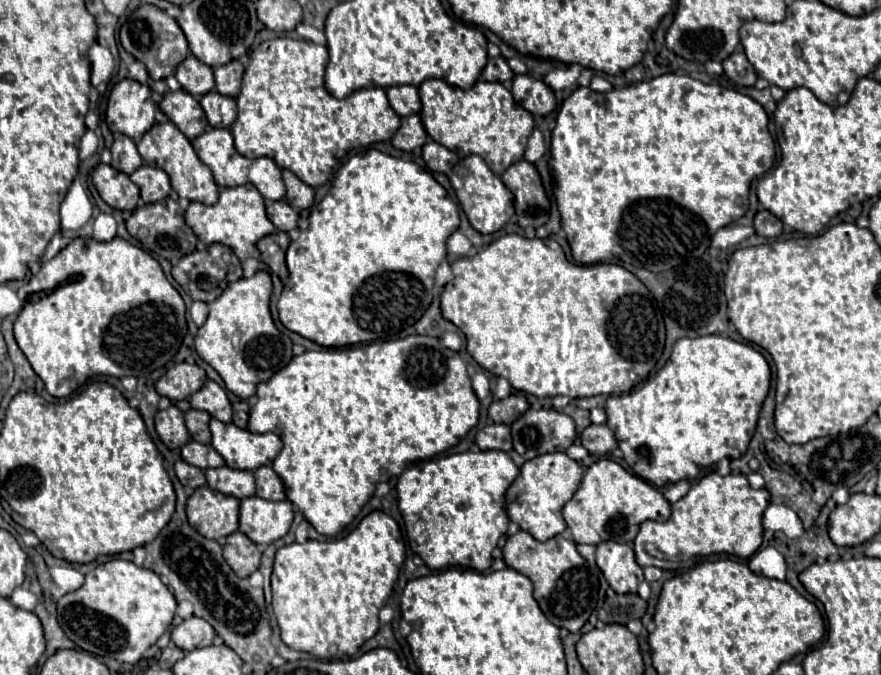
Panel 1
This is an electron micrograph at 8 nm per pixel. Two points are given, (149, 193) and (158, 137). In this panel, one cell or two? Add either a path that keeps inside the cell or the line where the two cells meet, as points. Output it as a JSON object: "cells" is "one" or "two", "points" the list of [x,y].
{"cells":"two","points":[[143,163],[150,165],[151,167],[158,167],[159,169],[163,169],[163,171],[165,171],[165,173],[169,176],[170,179],[172,193]]}

